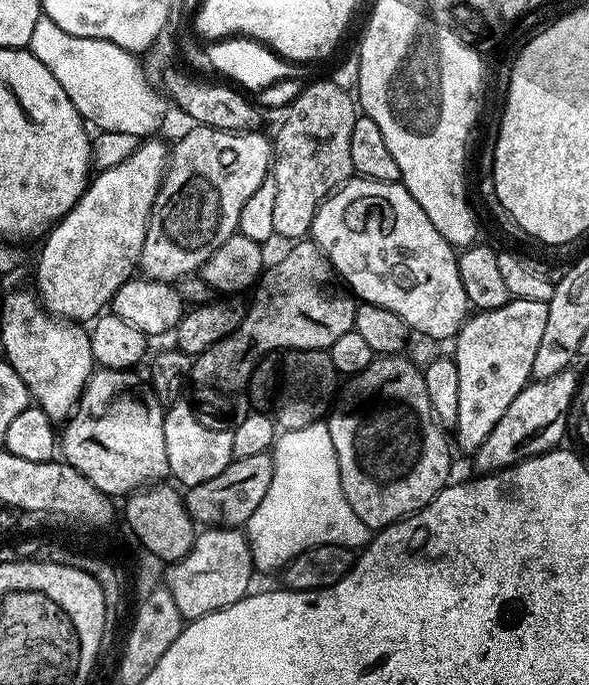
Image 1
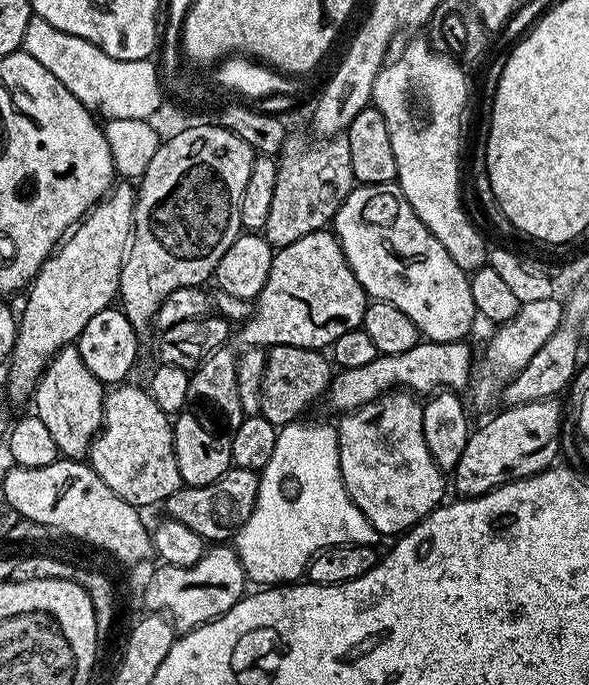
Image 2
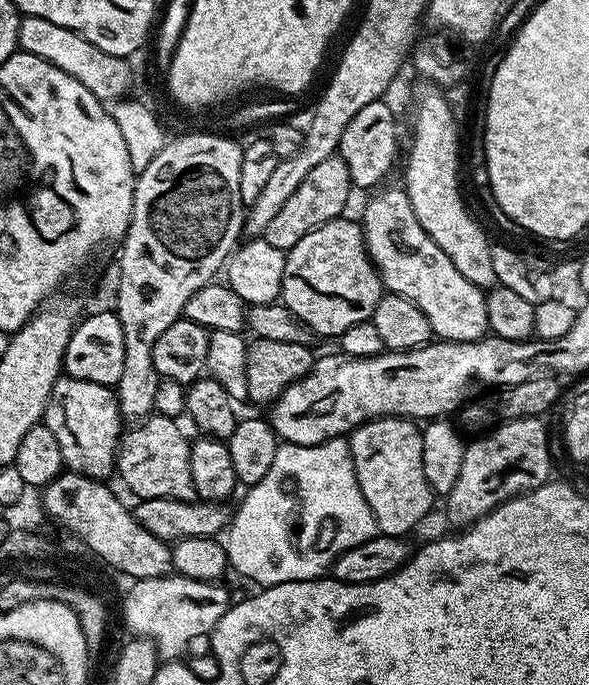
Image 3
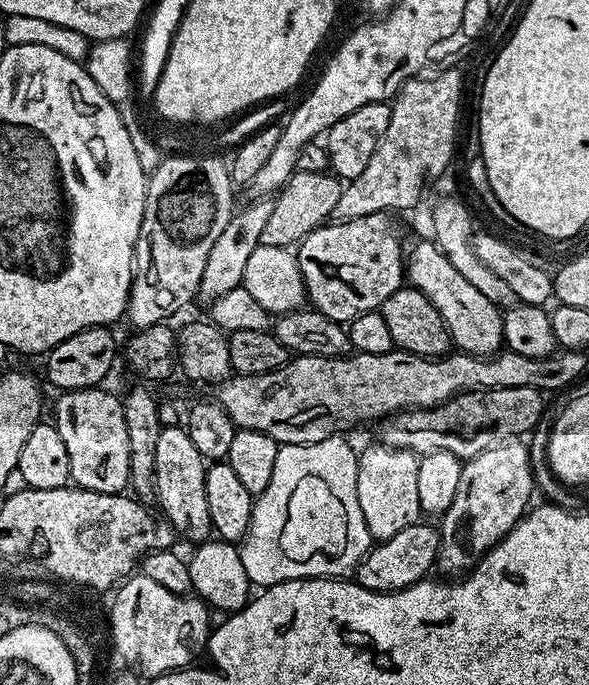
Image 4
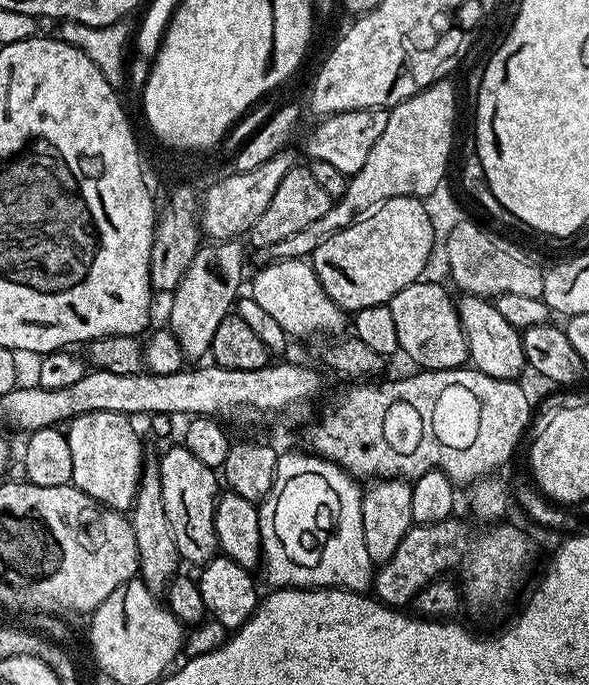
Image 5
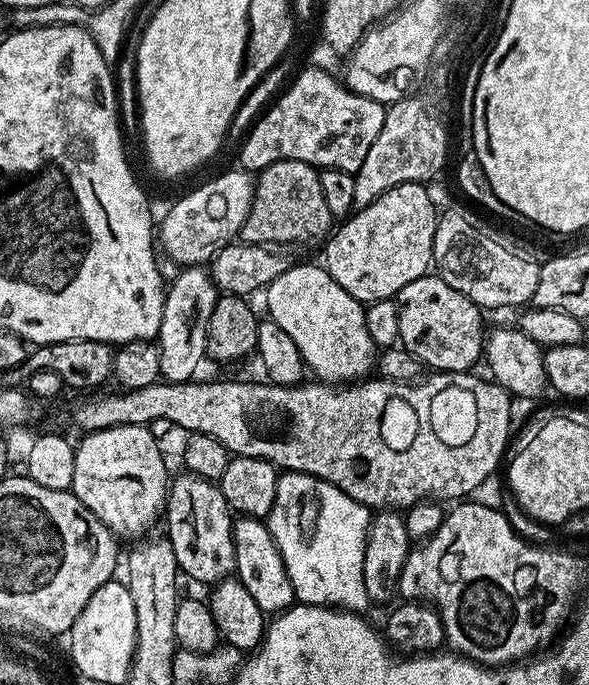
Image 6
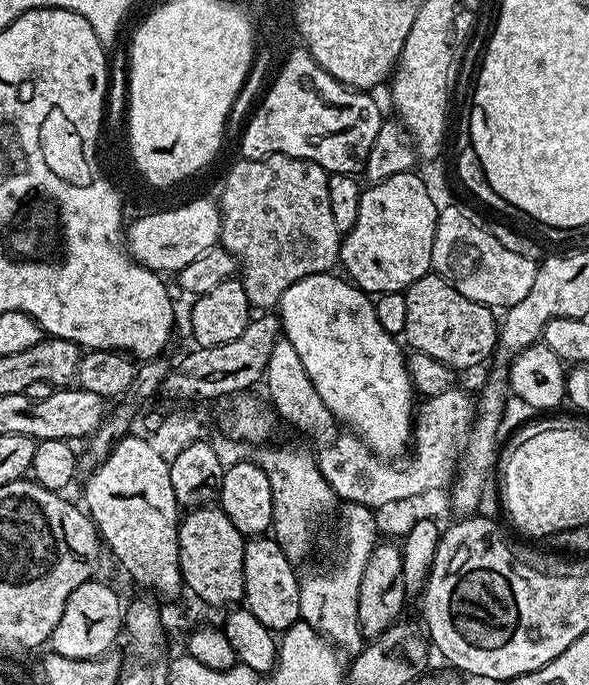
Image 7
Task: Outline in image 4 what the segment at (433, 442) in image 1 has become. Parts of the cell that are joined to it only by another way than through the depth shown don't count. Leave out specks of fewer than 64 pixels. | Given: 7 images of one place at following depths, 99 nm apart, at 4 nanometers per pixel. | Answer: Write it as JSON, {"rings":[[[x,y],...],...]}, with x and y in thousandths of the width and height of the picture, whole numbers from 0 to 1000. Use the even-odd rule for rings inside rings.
{"rings":[[[633,645],[620,660],[610,661],[608,680],[608,739],[615,739],[615,756],[621,756],[621,774],[628,774],[633,790],[669,785],[689,768],[715,758],[710,733],[708,661],[694,654],[666,654],[659,648]]]}

